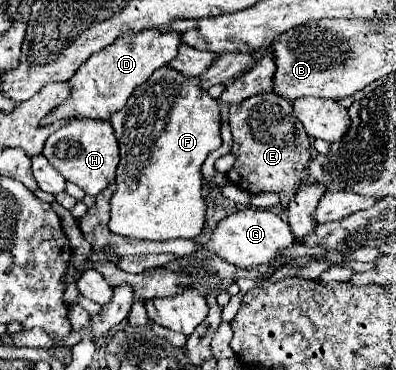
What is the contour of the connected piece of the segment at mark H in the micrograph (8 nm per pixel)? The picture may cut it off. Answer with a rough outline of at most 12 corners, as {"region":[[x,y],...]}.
{"region":[[76,119],[42,155],[86,195],[114,183],[112,125]]}

